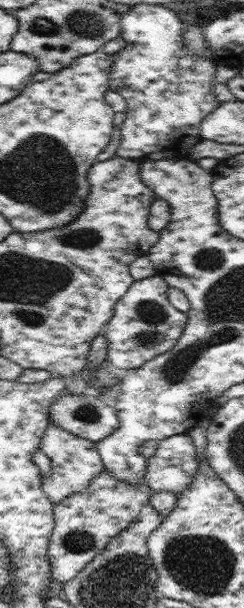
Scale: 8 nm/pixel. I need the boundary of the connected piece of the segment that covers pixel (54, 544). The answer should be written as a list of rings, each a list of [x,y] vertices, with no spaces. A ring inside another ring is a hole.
[[[102,470],[82,493],[71,494],[53,505],[55,523],[47,548],[51,577],[62,584],[71,581],[106,548],[111,538],[128,528],[142,507],[149,503],[152,493],[145,479],[131,485],[117,479],[108,470]]]

